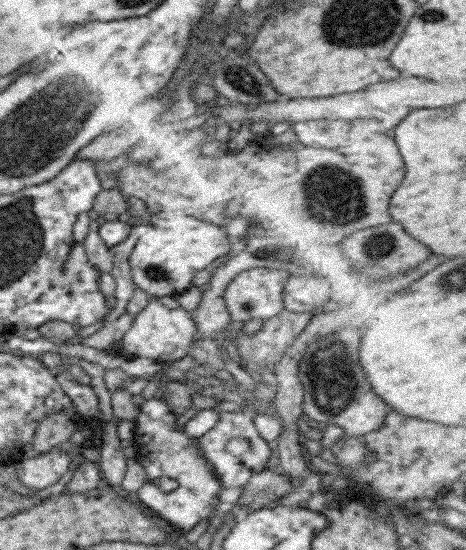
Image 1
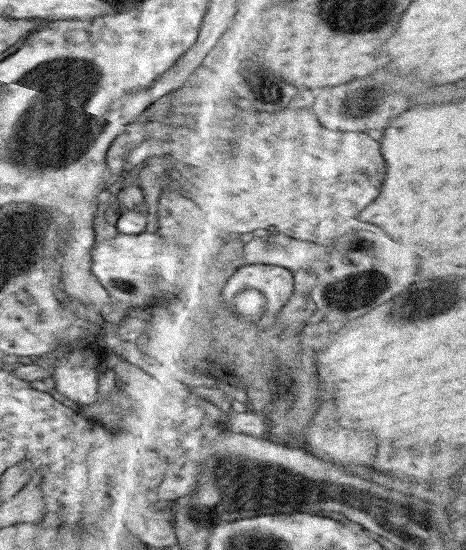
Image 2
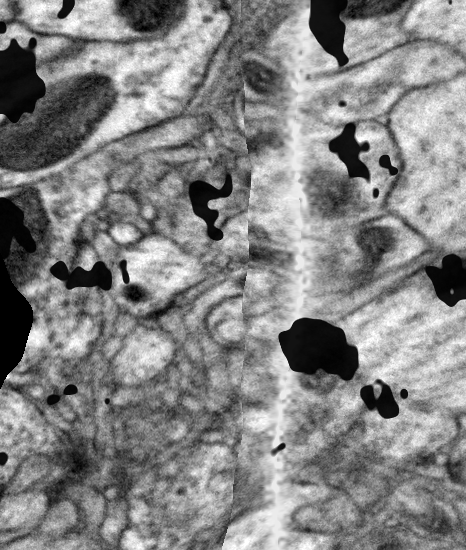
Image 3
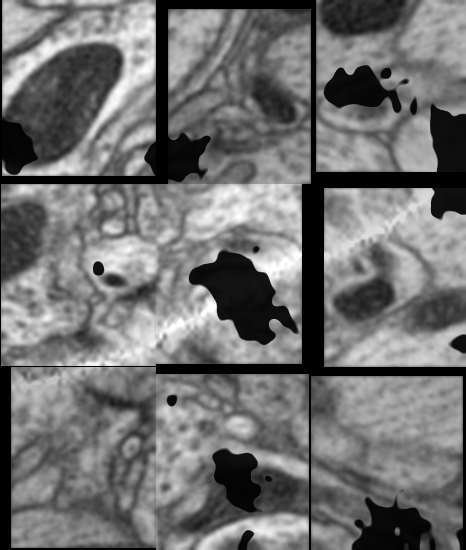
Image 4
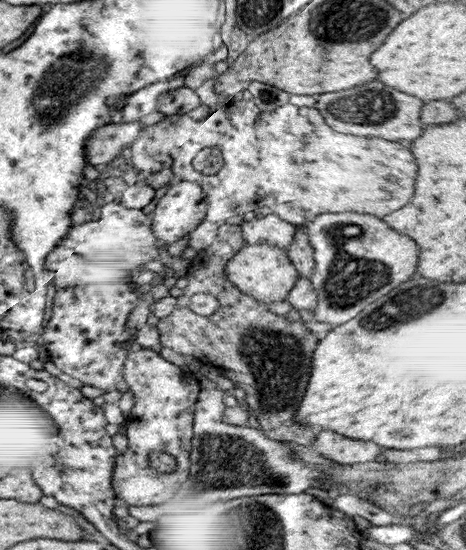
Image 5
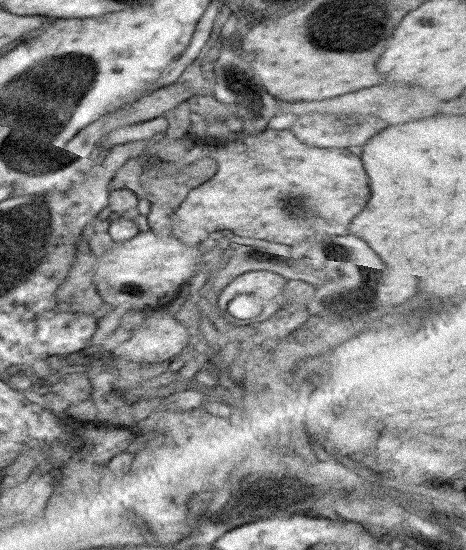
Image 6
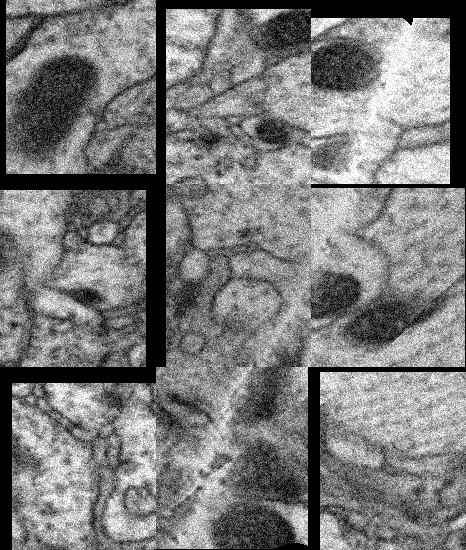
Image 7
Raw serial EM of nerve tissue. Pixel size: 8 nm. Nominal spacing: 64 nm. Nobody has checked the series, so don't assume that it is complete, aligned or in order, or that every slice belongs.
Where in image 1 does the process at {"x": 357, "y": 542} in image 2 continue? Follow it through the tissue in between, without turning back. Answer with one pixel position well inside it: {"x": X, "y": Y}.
{"x": 277, "y": 543}

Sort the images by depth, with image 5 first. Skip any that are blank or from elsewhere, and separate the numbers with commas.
5, 7, 2, 4, 6, 3, 1

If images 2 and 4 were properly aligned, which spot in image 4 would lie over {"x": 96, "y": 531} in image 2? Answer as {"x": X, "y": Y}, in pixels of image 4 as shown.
{"x": 99, "y": 514}

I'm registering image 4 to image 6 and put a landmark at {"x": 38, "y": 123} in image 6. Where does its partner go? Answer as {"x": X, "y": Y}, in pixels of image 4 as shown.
{"x": 64, "y": 122}

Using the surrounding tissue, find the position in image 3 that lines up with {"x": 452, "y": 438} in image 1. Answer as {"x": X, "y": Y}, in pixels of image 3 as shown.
{"x": 433, "y": 413}

